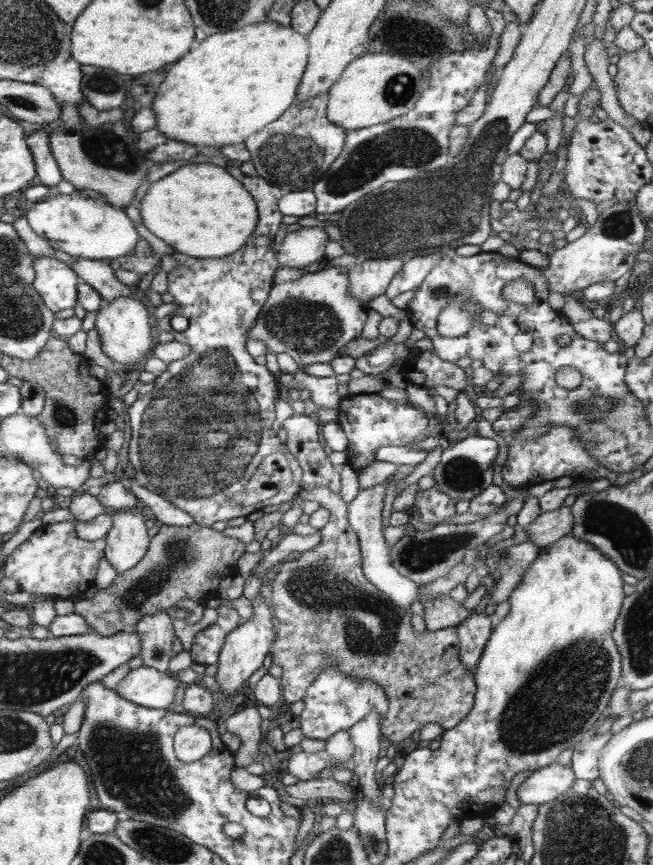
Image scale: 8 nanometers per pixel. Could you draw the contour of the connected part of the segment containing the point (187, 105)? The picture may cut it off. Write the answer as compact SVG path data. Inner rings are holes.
M267 20L248 25L239 30L218 32L196 44L180 64L174 64L152 102L156 130L164 132L170 140L188 144L202 144L218 149L228 144L247 142L261 132L270 122L274 123L297 100L304 71L310 62L310 41L290 25L280 25Z

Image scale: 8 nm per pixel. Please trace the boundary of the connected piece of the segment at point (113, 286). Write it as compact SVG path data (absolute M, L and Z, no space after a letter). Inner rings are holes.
M74 257L76 260L72 264L72 269L86 282L97 290L104 302L114 301L120 297L135 296L135 287L128 286L120 282L116 275L115 270L102 260L92 260L84 257Z

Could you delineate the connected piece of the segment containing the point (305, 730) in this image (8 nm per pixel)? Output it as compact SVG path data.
M330 663L324 667L319 678L308 687L304 702L305 710L299 716L299 727L304 738L318 738L325 742L336 732L354 727L372 712L376 712L383 718L390 707L386 693L378 683L370 679L348 677L344 671L340 671Z

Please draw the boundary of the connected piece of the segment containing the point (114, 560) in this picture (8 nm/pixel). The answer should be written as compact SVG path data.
M145 507L112 513L112 527L103 537L107 541L104 558L118 574L134 568L146 554L154 523Z

